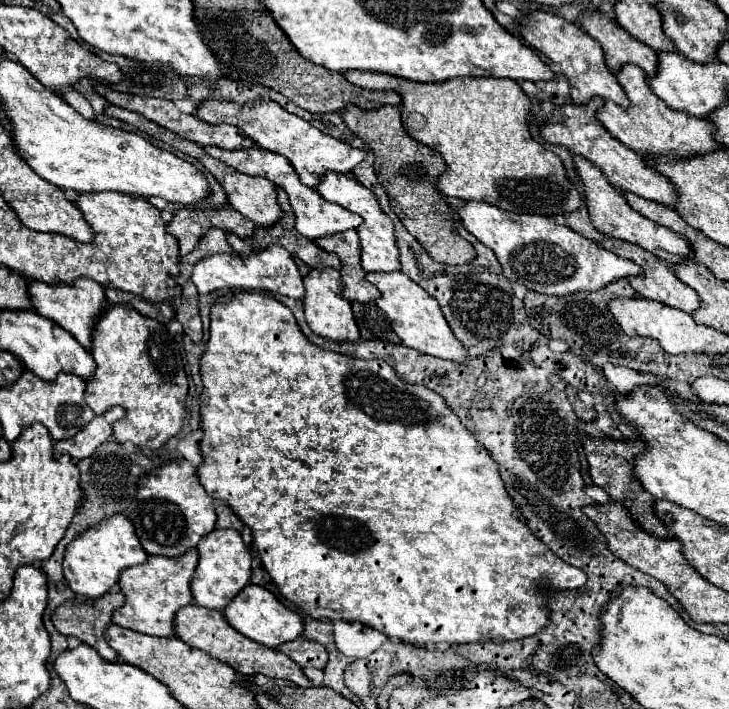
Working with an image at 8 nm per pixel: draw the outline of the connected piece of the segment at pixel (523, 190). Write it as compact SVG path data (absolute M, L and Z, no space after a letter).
M346 71L344 77L364 89L392 89L400 93L404 131L416 141L438 151L446 161L446 171L436 181L436 189L442 195L458 197L464 201L484 201L512 213L532 213L548 217L560 215L560 211L570 213L580 207L582 195L566 179L562 161L532 139L528 131L530 99L524 95L516 81L494 77L460 77L448 79L444 83L414 83L376 71Z

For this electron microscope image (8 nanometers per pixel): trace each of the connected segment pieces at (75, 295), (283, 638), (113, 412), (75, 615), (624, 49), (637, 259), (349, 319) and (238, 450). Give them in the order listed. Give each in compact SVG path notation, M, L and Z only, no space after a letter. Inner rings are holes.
M78 277L72 283L44 283L44 281L36 281L36 279L26 279L26 285L28 285L28 297L32 299L32 307L42 317L56 321L68 333L72 333L74 339L84 349L90 349L90 345L92 345L92 323L96 323L96 319L100 317L100 313L108 305L104 299L106 297L104 287L100 287L100 283L96 283L90 277Z
M246 585L222 611L224 619L228 621L230 627L234 627L238 633L242 633L244 637L262 643L270 649L276 649L278 645L292 641L296 637L302 635L304 625L302 625L302 617L296 611L290 611L288 607L284 607L270 591L266 591L260 585Z
M110 407L106 413L96 415L80 433L76 433L70 439L62 439L54 443L56 455L66 451L72 459L84 459L90 457L98 445L102 445L112 435L112 423L124 417L122 407Z
M110 591L110 593L106 593L104 597L98 597L98 599L86 599L86 597L68 599L68 601L64 601L64 603L52 613L52 623L54 623L54 627L56 627L62 635L74 635L74 637L78 637L82 643L86 643L86 645L90 645L92 649L96 649L102 659L106 659L106 661L118 661L118 653L104 641L104 629L112 623L112 621L110 621L112 611L116 611L118 607L122 607L122 603L124 603L124 595L122 595L120 591Z
M584 11L578 17L578 25L582 25L586 33L590 33L602 45L608 69L618 71L622 65L634 63L646 75L656 73L656 51L634 39L626 29L600 11Z
M606 237L606 239L600 239L600 241L596 241L596 243L602 245L602 247L606 247L606 249L610 249L610 251L614 251L616 255L620 255L620 257L624 257L624 259L634 261L636 265L640 265L640 267L644 269L642 275L628 277L628 283L634 287L634 291L636 291L640 297L660 301L660 303L664 303L664 305L676 307L676 309L686 311L686 313L692 313L692 311L696 311L696 309L700 307L698 293L696 293L692 287L686 287L686 285L672 273L672 269L670 269L664 261L660 261L656 255L652 255L652 253L648 253L648 251L640 249L638 245L632 245L632 243L628 243L628 241L620 241L620 239L608 239L608 237Z
M312 269L306 277L304 277L304 315L306 315L306 323L308 327L316 333L322 335L326 339L334 339L334 341L356 341L360 337L356 321L354 321L354 313L350 303L340 295L340 273L336 269Z
M240 291L240 293L230 293L224 297L218 297L216 303L210 307L210 339L206 343L204 355L200 359L200 375L202 375L202 383L204 383L204 391L200 395L200 429L202 429L202 439L200 439L200 451L202 451L202 463L196 469L196 477L200 479L202 487L206 489L206 493L214 499L222 499L228 503L228 507L242 519L242 523L246 527L250 527L252 531L252 545L262 561L262 567L268 571L268 575L272 577L272 581L278 585L278 591L292 603L296 603L304 613L308 613L314 619L344 619L344 621L360 621L364 625L370 625L378 631L382 631L386 637L396 637L400 641L408 641L408 643L418 643L418 645L426 645L426 643L472 643L472 641L516 641L522 637L530 637L534 633L538 633L542 627L546 627L548 623L548 607L546 607L546 599L544 599L544 591L554 591L554 589L578 589L586 583L586 575L582 573L582 569L576 569L568 563L564 563L560 557L556 557L544 543L540 543L540 539L536 539L532 535L532 531L520 521L516 519L514 513L514 503L508 497L508 491L504 489L504 483L500 481L500 475L496 471L496 463L492 461L492 457L488 457L488 453L480 447L480 443L476 441L476 437L472 437L472 433L464 431L464 425L460 425L460 419L446 407L444 399L426 389L426 387L418 387L418 385L408 385L400 379L396 379L396 371L380 361L364 361L364 359L354 359L354 357L346 357L340 353L332 353L332 351L324 351L316 345L312 345L310 341L306 341L304 333L300 333L300 327L296 325L296 319L292 317L292 311L288 307L284 307L280 301L276 301L270 295L264 293L248 293L248 291ZM538 581L548 581L548 589L538 591Z

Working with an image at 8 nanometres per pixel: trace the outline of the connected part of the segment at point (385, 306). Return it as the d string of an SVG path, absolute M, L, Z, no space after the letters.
M392 271L392 273L368 273L366 279L374 283L380 291L380 299L376 305L390 317L392 321L392 331L400 337L400 341L416 349L424 355L434 355L440 359L450 359L450 361L466 361L466 349L456 341L454 333L448 329L448 323L444 321L444 315L440 311L440 305L434 301L434 297L428 297L420 285L416 285L408 275L402 271Z

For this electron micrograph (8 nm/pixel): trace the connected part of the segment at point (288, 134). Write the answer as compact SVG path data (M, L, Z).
M206 99L196 107L194 115L198 115L198 119L202 119L206 123L234 125L246 137L250 137L258 147L284 155L290 161L290 165L294 167L300 183L306 187L312 187L312 189L318 185L320 177L326 171L350 173L366 157L364 149L354 149L348 143L322 133L320 129L312 127L308 121L288 113L286 109L282 109L278 103L274 103L270 99L256 99L254 103L246 103L246 105L238 105L232 101L220 101L220 99Z

